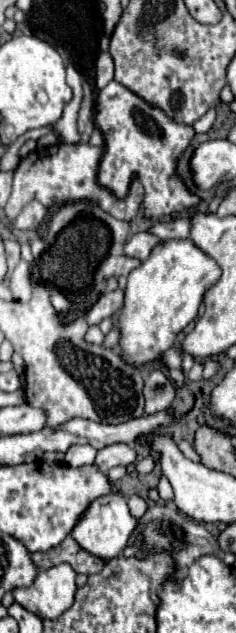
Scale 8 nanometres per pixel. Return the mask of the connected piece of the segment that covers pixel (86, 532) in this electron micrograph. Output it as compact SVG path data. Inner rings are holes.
M120 492L108 494L108 496L100 496L92 502L92 506L86 510L86 514L80 518L80 522L76 524L76 528L72 530L72 538L80 544L80 548L84 548L86 552L90 552L92 556L108 562L116 556L122 554L122 550L128 544L128 538L132 536L134 528L136 528L138 520L134 520L130 516L126 498Z

